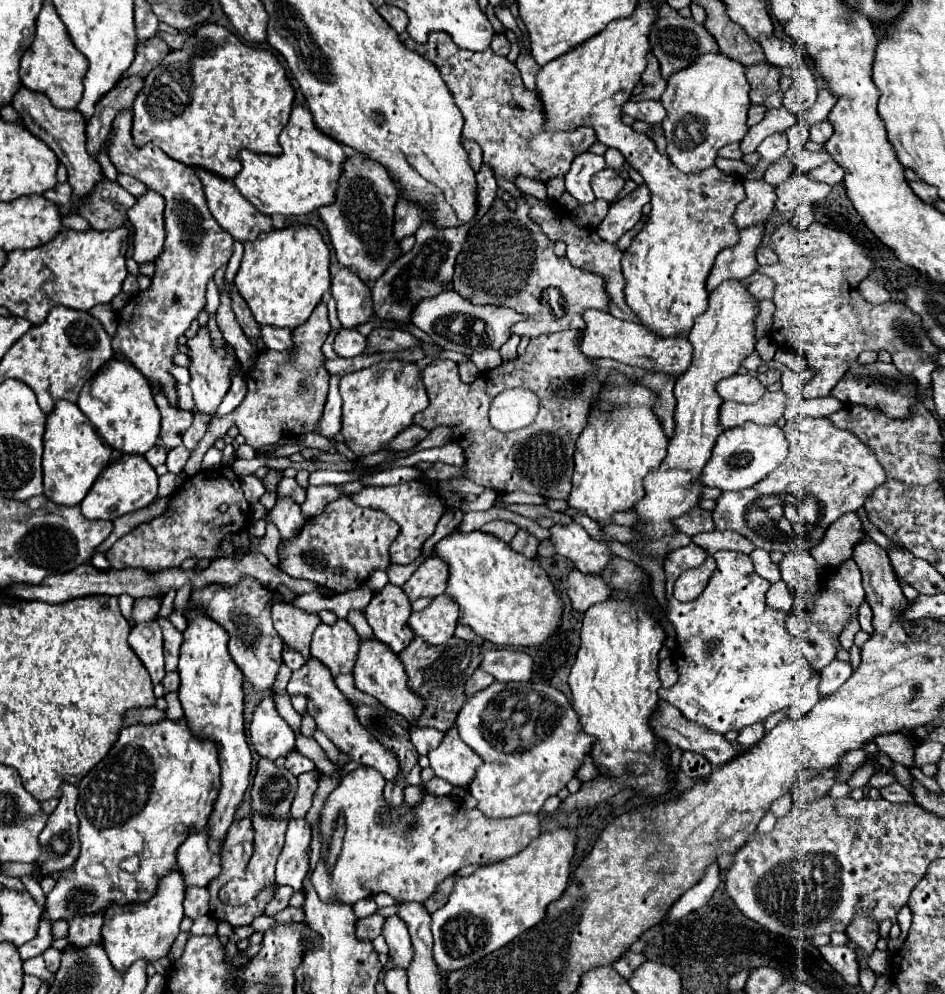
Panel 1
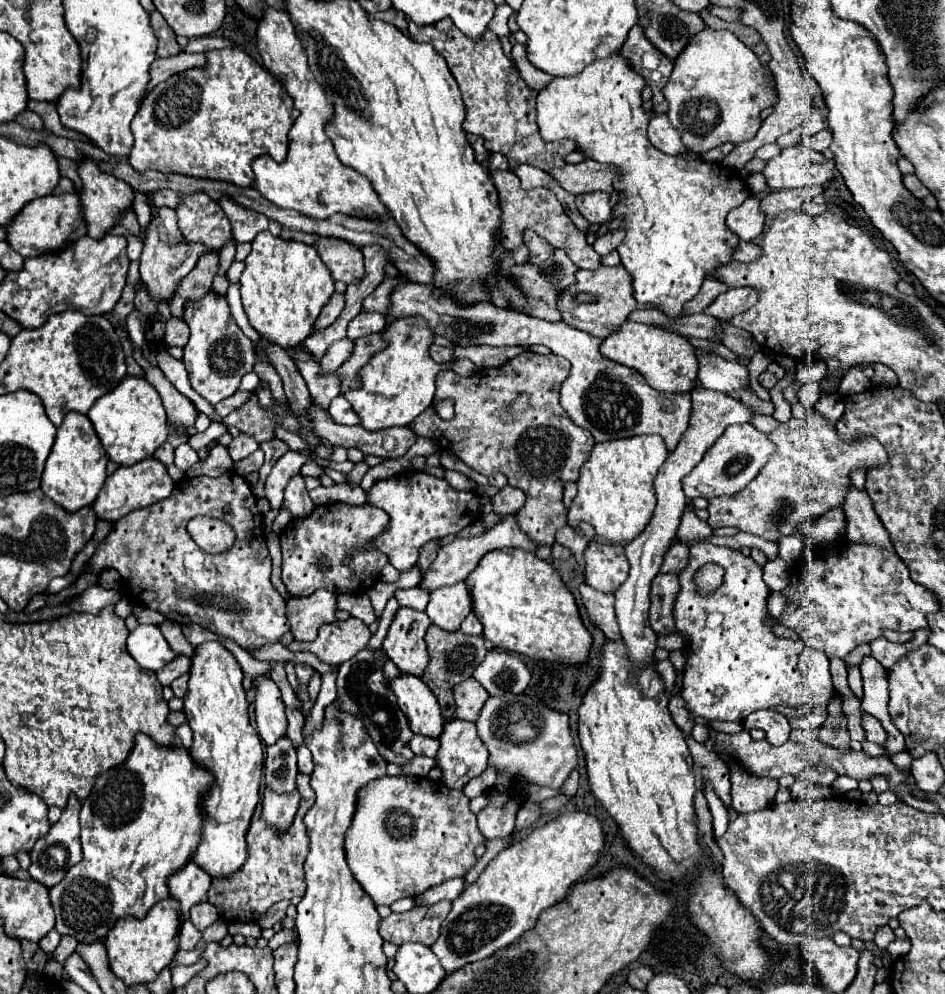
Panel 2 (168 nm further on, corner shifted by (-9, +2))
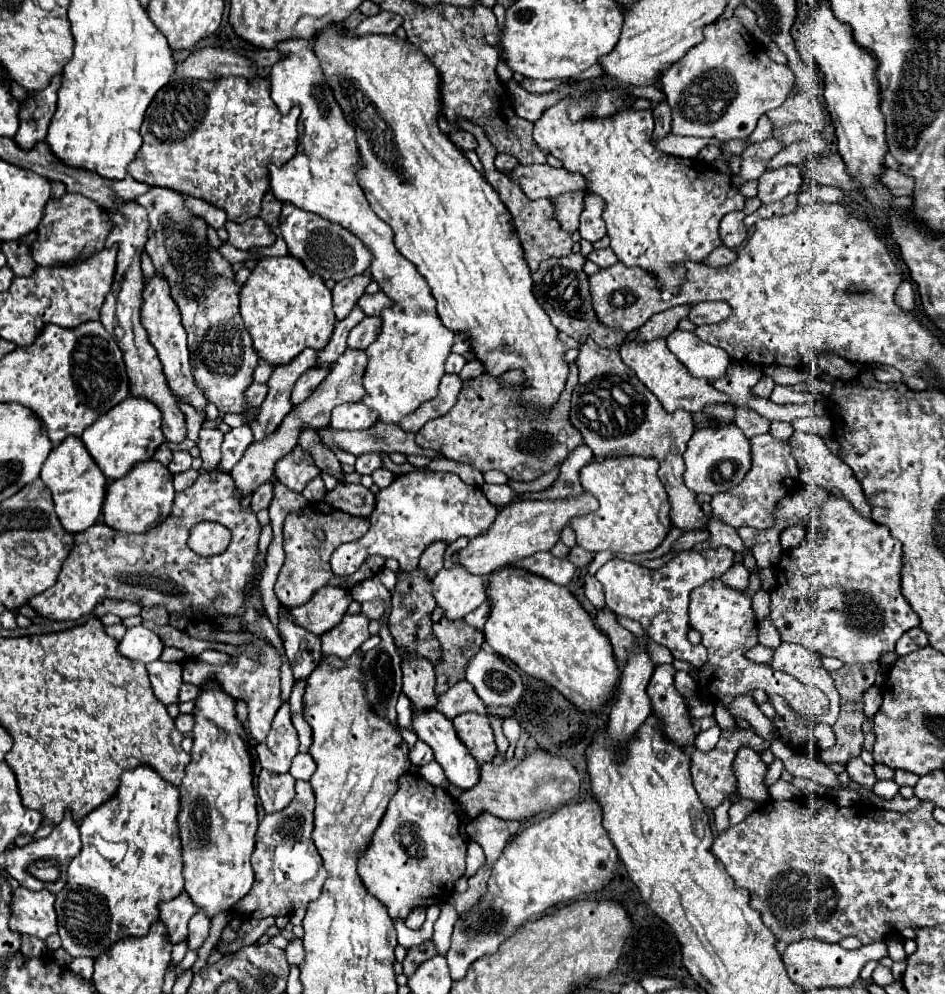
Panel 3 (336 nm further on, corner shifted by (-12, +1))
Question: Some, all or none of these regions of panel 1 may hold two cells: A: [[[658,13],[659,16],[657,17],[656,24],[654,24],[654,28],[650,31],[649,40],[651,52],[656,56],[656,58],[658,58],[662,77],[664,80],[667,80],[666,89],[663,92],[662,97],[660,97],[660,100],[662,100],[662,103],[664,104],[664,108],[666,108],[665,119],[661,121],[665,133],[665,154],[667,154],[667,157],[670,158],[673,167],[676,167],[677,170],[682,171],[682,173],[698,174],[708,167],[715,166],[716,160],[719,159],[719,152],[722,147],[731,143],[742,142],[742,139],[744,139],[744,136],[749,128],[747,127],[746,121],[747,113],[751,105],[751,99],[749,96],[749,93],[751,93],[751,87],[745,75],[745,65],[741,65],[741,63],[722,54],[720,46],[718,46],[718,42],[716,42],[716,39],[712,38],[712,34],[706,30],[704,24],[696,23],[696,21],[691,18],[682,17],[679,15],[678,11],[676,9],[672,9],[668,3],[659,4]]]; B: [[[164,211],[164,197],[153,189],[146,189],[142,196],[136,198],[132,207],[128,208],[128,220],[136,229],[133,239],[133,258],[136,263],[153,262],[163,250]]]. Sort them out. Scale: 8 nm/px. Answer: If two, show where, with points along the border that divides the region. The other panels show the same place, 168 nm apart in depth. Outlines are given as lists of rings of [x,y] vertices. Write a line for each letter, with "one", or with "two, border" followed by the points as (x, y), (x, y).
A: two, border (720, 53), (704, 54), (690, 66), (678, 70), (667, 80)
B: one

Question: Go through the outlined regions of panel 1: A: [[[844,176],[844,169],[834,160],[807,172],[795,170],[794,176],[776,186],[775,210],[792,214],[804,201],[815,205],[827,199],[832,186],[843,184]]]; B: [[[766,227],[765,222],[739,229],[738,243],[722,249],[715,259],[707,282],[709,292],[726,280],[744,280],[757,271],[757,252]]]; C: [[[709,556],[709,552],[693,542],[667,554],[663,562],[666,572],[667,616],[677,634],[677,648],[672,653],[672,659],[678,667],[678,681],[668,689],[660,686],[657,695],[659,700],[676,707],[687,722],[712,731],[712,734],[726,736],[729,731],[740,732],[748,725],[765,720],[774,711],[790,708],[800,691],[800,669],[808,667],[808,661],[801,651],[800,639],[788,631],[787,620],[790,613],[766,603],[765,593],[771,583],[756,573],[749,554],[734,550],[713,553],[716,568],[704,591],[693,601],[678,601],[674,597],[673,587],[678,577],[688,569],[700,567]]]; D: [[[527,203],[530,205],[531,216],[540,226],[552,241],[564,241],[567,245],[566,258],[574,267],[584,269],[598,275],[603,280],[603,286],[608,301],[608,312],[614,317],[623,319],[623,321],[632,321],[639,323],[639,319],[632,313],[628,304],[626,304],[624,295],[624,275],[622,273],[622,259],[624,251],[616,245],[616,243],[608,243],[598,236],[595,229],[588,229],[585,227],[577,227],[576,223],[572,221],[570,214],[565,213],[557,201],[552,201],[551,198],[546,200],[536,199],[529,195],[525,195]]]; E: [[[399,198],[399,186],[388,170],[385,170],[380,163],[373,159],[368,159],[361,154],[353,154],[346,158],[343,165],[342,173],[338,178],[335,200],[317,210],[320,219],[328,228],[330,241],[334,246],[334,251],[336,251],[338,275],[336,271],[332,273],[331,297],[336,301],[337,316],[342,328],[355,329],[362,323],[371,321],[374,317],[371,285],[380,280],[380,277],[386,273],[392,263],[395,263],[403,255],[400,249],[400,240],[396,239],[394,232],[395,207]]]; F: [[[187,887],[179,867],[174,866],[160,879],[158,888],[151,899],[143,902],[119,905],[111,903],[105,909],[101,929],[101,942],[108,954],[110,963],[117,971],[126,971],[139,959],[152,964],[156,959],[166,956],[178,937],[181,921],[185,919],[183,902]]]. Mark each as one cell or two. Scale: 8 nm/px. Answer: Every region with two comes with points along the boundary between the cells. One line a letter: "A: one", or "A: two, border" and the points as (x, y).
A: two, border (794, 175), (806, 172), (813, 178), (827, 182), (831, 186)
B: one
C: one
D: one
E: two, border (338, 267), (343, 266), (351, 270), (370, 285)
F: one

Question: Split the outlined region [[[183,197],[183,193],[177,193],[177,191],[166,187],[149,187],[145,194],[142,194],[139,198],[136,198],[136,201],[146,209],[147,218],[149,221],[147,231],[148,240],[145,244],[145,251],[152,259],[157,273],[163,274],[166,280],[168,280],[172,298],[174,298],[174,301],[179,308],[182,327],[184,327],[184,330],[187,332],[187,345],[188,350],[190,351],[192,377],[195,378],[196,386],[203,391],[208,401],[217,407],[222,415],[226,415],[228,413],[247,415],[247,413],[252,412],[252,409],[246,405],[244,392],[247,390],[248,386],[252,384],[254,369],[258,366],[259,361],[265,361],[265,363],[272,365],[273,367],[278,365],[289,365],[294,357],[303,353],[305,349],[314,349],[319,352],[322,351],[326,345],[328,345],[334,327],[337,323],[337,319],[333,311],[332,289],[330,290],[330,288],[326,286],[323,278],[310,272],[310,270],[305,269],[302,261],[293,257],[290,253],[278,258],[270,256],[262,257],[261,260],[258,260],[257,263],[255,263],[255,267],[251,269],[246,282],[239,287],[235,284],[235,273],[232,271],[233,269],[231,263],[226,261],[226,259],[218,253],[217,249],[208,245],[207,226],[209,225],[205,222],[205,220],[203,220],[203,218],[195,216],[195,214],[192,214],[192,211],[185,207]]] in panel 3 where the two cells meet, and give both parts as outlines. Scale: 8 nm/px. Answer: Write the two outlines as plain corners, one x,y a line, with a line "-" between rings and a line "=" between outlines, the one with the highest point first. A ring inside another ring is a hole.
149,187
145,194
136,198
136,201
146,209
149,221
145,251
152,259
157,273
163,274
168,280
172,298
179,308
182,327
187,332
192,377
195,378
196,386
222,415
228,413
247,415
252,412
252,409
246,405
244,392
252,384
254,369
261,359
253,349
253,340
240,315
241,287
235,284
235,273
232,271
231,263
226,261
217,249
208,245
207,226
209,225
203,218
195,216
185,207
183,197
183,193
177,193
166,187
=
290,253
278,258
262,257
255,263
246,282
241,285
239,311
246,330
253,340
253,349
260,355
261,361
265,361
273,367
289,365
294,357
303,353
305,349
322,351
330,342
330,337
337,323
333,311
332,289
330,290
326,286
323,278
305,269
302,261

